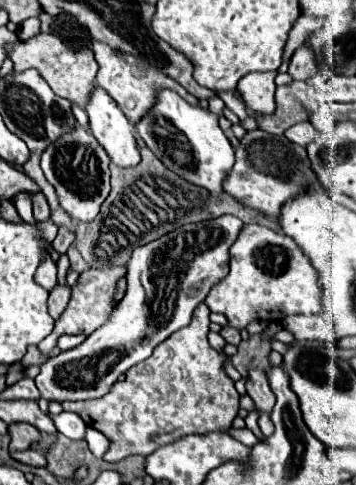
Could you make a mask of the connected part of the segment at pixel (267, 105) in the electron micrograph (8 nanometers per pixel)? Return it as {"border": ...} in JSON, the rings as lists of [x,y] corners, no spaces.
{"border":[[[252,72],[238,80],[238,90],[252,112],[274,112],[274,78],[278,72]]]}

